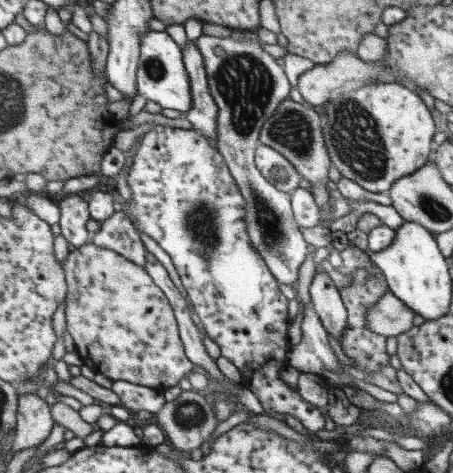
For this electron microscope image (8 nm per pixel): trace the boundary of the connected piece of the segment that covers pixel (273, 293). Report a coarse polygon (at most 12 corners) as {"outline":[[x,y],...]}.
{"outline":[[157,125],[126,180],[205,334],[265,408],[325,414],[281,378],[289,298],[205,135]]}

